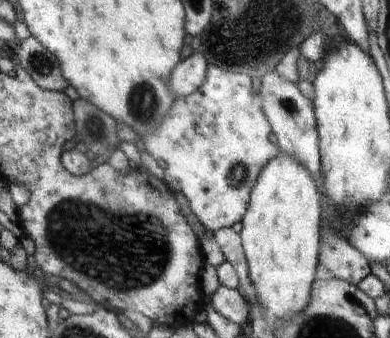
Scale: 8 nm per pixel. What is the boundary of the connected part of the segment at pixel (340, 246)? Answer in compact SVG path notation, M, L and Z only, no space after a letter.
M327 223L323 224L323 245L319 251L319 265L325 267L335 278L354 286L359 285L359 281L363 281L371 273L363 254L350 244L341 231L331 229Z

